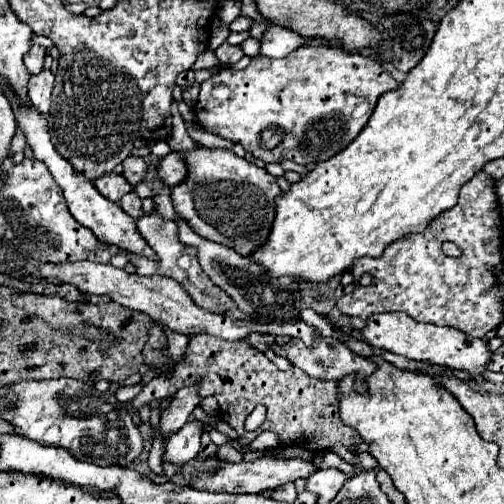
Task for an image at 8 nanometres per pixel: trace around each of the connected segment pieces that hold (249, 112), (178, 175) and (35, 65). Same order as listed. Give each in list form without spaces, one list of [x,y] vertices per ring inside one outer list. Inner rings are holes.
[[[306,45],[282,59],[256,55],[242,71],[218,71],[202,83],[194,113],[198,125],[204,131],[230,139],[232,143],[240,143],[246,153],[252,153],[264,163],[278,163],[290,159],[312,169],[348,147],[366,127],[378,97],[386,91],[394,91],[396,87],[398,83],[390,73],[382,69],[378,59],[360,53],[346,53],[338,47],[328,45]]]
[[[168,153],[160,161],[160,177],[164,179],[164,183],[170,183],[170,187],[184,183],[186,175],[188,175],[188,167],[186,167],[186,161],[182,159],[182,155]]]
[[[30,47],[30,51],[24,55],[24,65],[26,69],[36,75],[42,71],[44,65],[44,57],[46,57],[46,47]]]

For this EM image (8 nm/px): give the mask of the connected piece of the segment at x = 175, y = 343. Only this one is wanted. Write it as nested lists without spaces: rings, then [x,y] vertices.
[[[162,327],[162,329],[164,329],[164,335],[166,335],[166,339],[168,339],[166,355],[172,357],[174,361],[184,359],[184,351],[186,351],[186,345],[188,345],[190,337],[188,337],[188,335],[182,335],[182,333],[176,333],[176,331],[168,329],[168,327]]]

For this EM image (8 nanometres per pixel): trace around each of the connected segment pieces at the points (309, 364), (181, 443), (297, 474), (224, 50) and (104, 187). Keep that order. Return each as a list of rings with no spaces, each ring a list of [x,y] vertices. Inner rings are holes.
[[[318,337],[314,345],[308,347],[308,355],[294,353],[288,355],[288,361],[316,379],[340,381],[344,375],[356,373],[358,377],[354,387],[360,393],[368,393],[364,379],[376,371],[376,363],[356,355],[336,337]]]
[[[188,421],[164,445],[162,461],[172,463],[176,467],[182,467],[188,461],[192,461],[200,451],[200,435],[202,435],[202,425],[198,421]]]
[[[262,457],[252,463],[240,461],[240,463],[226,463],[216,473],[204,473],[198,479],[194,479],[192,487],[200,487],[204,491],[226,491],[226,493],[262,493],[276,487],[282,487],[284,483],[296,481],[296,479],[308,479],[318,467],[312,461],[304,459],[274,459],[274,457]]]
[[[222,43],[214,53],[216,53],[220,63],[236,63],[244,57],[242,47],[240,45],[230,45],[230,43]]]
[[[108,173],[104,175],[102,179],[96,179],[96,189],[110,201],[118,203],[126,193],[132,193],[134,187],[122,177],[122,175],[116,175],[116,173]]]

